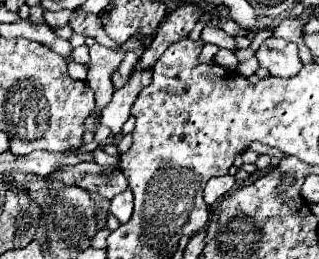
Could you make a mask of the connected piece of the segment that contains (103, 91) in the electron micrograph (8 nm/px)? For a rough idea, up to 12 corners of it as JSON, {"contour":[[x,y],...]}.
{"contour":[[95,43],[87,84],[97,109],[114,92],[111,73],[123,55]]}

